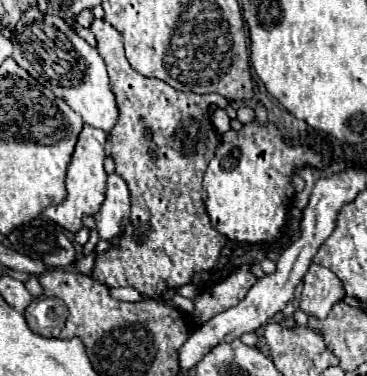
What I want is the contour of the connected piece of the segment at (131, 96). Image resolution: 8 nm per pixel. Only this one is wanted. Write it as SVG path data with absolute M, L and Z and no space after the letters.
M94 19L92 33L98 41L98 53L104 59L112 83L112 91L118 101L120 117L118 123L108 133L110 137L110 155L116 163L116 173L126 181L130 189L130 201L132 201L132 213L130 221L134 227L134 233L130 237L120 237L116 241L116 247L112 251L102 253L96 259L96 267L92 271L92 277L100 283L106 283L108 287L134 287L140 293L148 297L158 297L166 289L176 289L180 285L186 285L194 269L212 269L220 257L220 249L226 243L226 237L218 233L208 217L206 211L206 191L202 187L202 175L208 167L208 161L214 157L218 135L212 127L210 115L216 107L226 107L228 101L220 97L218 93L182 93L172 89L168 83L160 79L148 79L140 73L136 73L128 59L124 57L124 39L120 33L108 25L102 19Z

